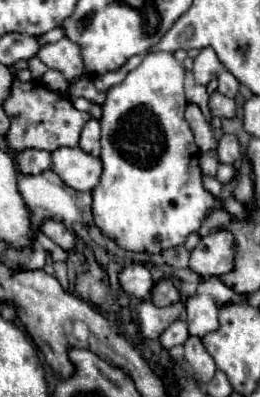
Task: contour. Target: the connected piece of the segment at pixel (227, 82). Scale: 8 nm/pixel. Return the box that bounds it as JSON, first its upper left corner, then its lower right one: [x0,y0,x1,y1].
[218,71,240,99]

